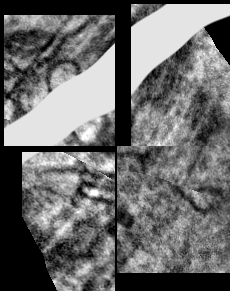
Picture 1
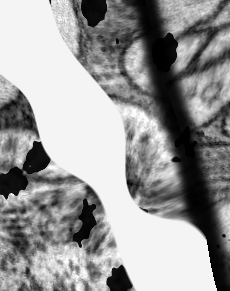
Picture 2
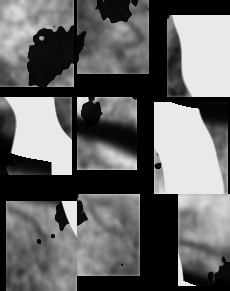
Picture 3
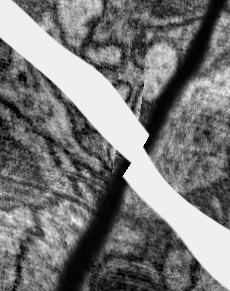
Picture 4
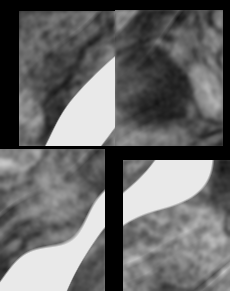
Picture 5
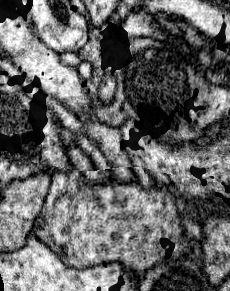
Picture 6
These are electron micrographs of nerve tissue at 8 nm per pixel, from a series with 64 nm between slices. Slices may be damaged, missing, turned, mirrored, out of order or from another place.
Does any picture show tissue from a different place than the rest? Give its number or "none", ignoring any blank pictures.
2

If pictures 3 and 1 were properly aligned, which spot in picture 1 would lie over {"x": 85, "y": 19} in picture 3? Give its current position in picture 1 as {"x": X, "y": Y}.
{"x": 81, "y": 224}

